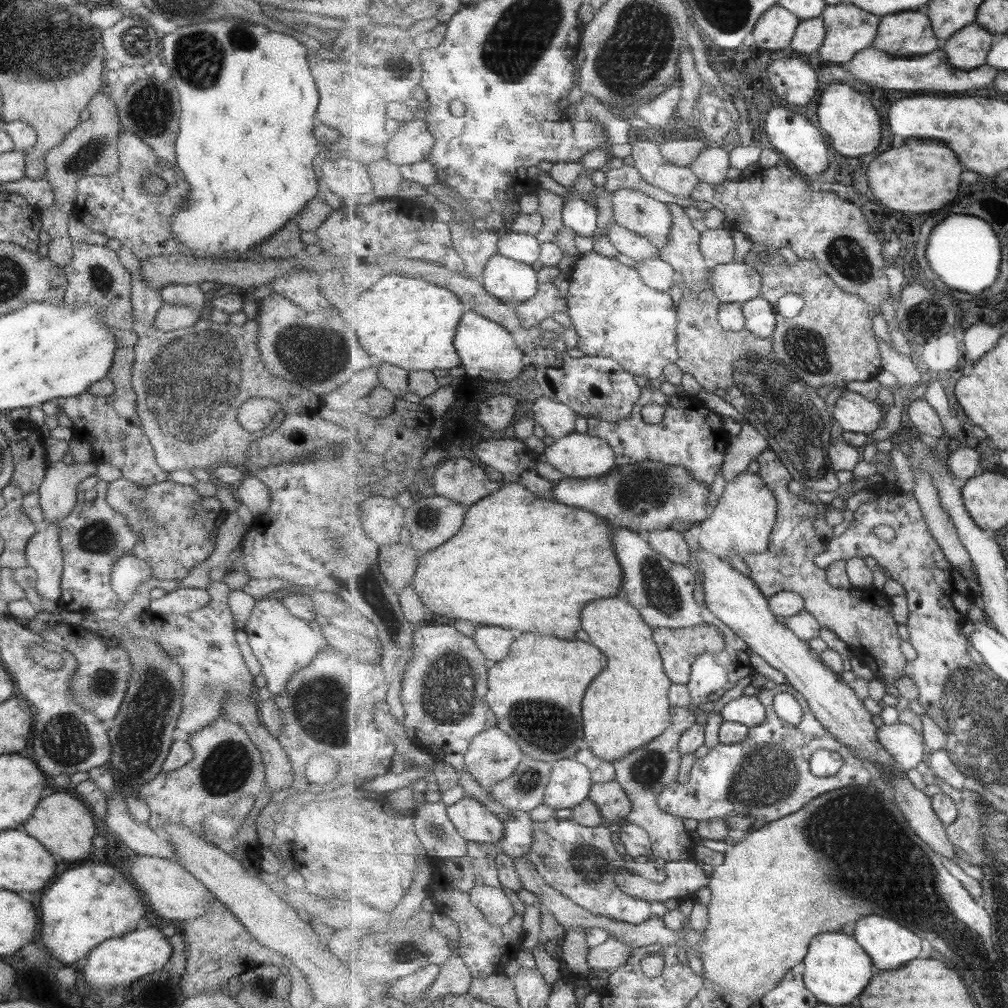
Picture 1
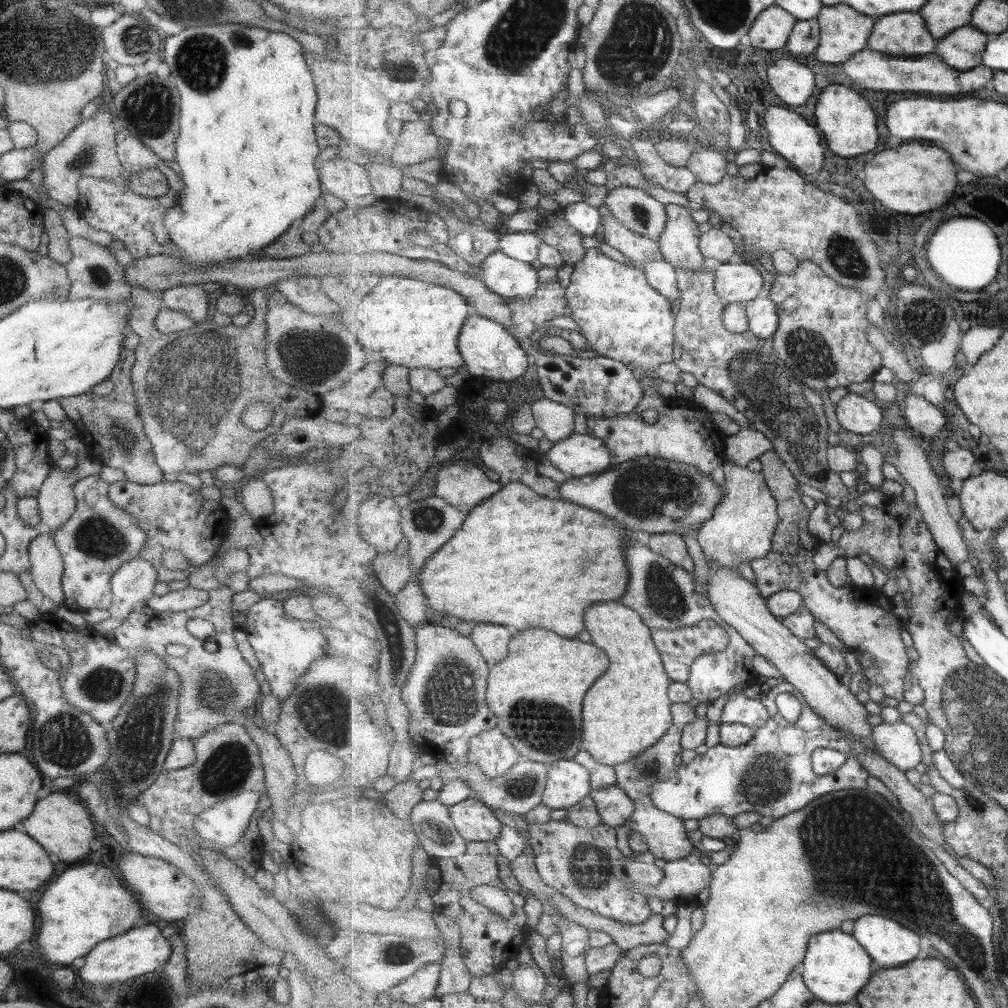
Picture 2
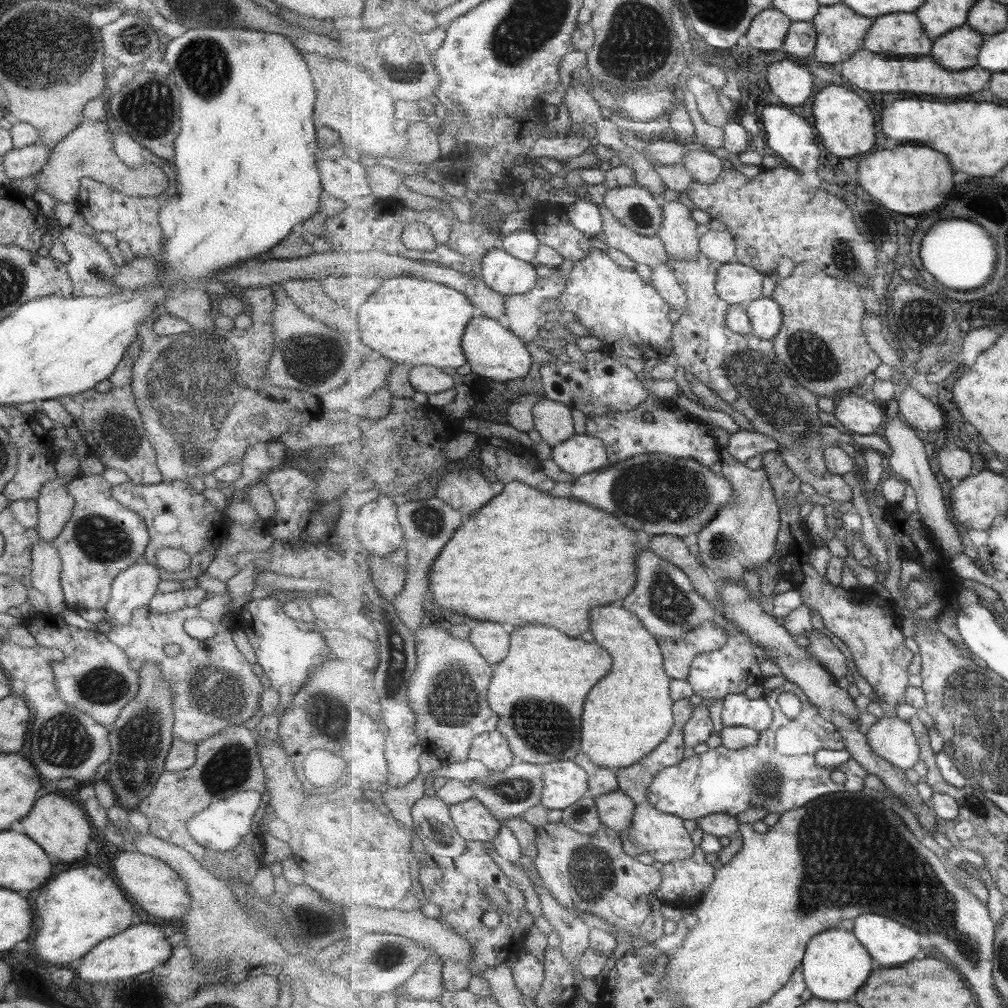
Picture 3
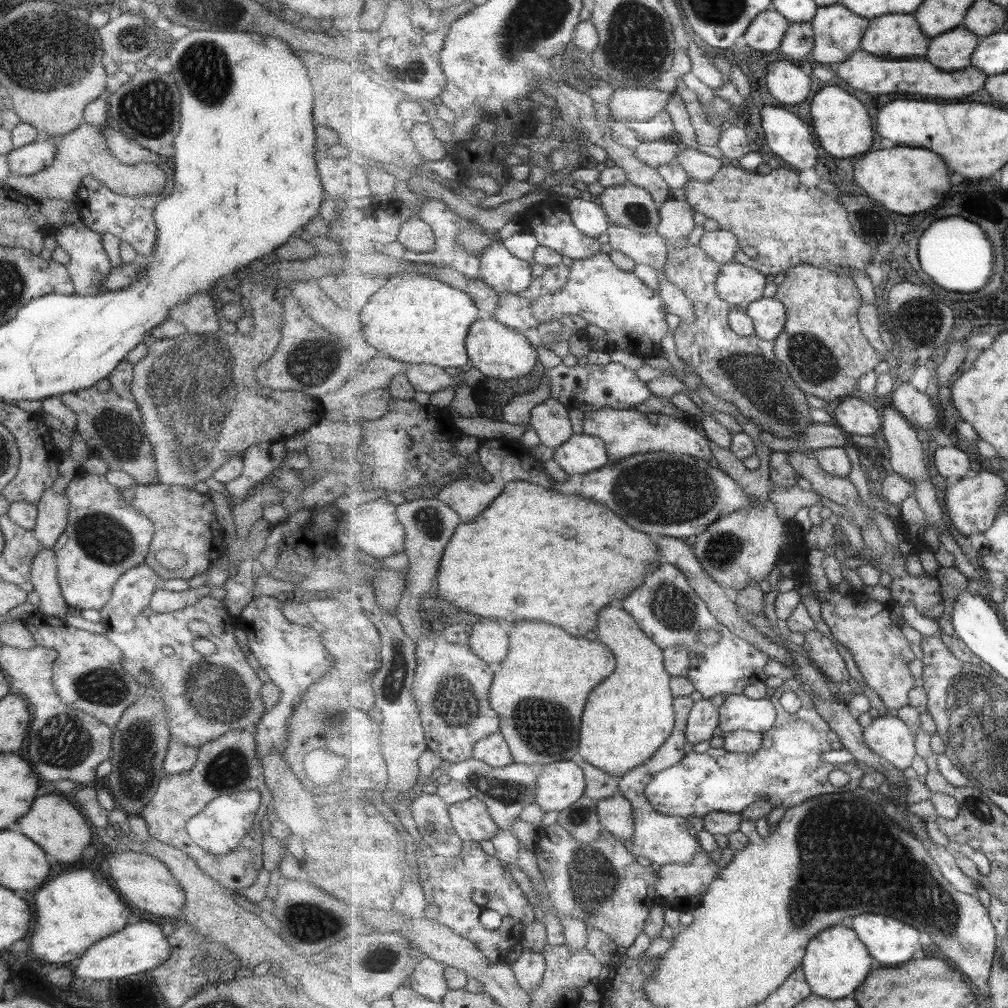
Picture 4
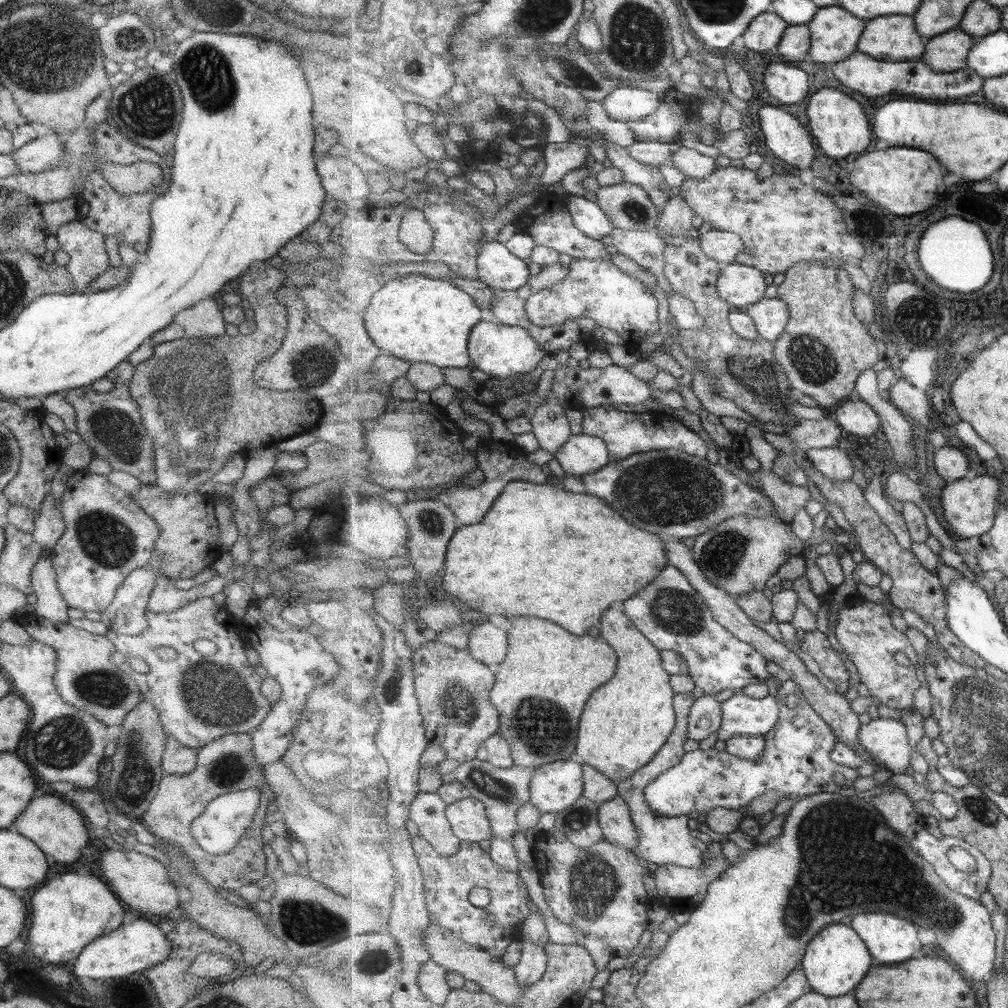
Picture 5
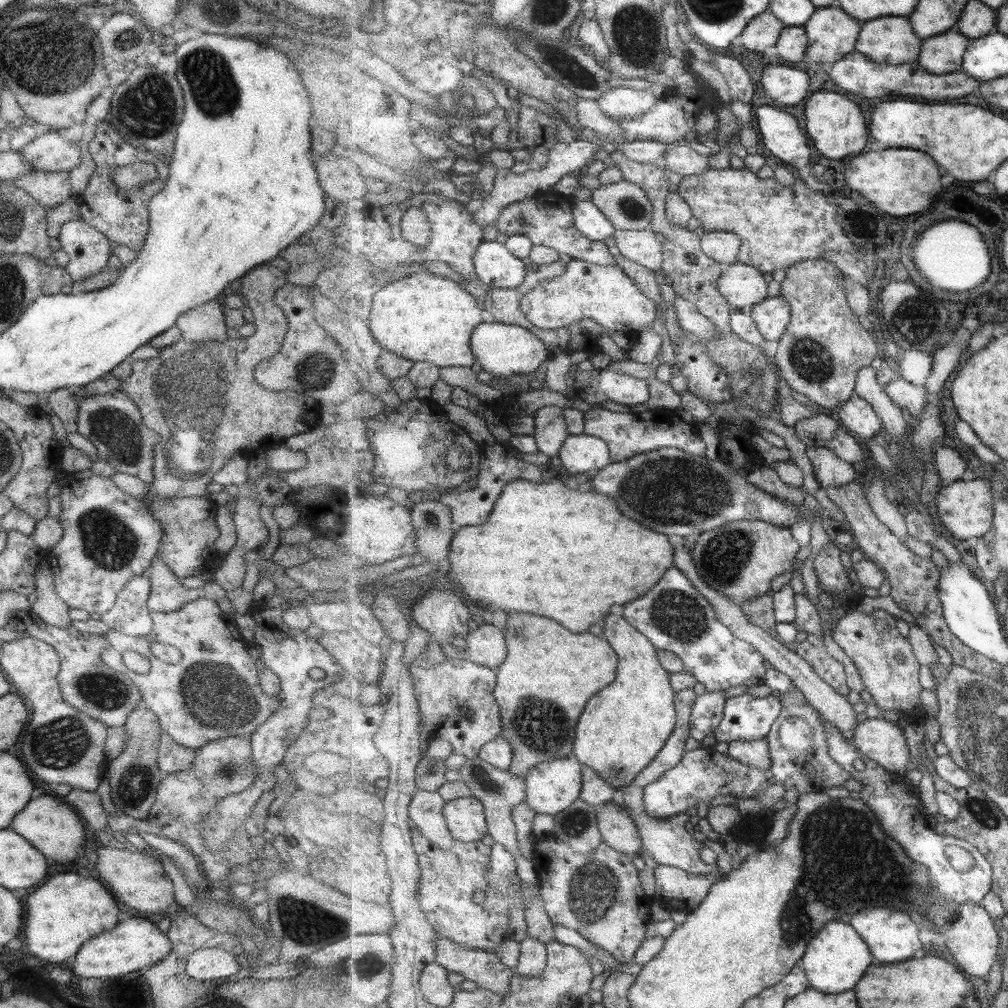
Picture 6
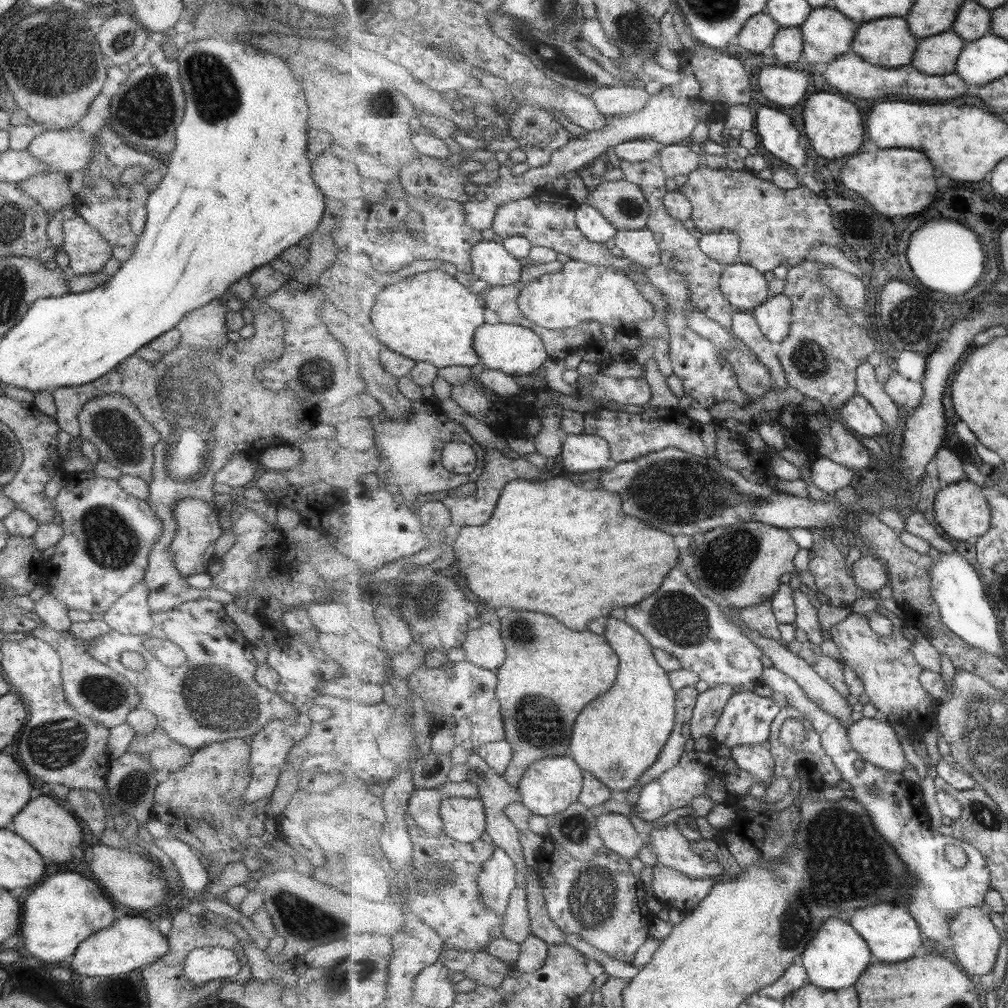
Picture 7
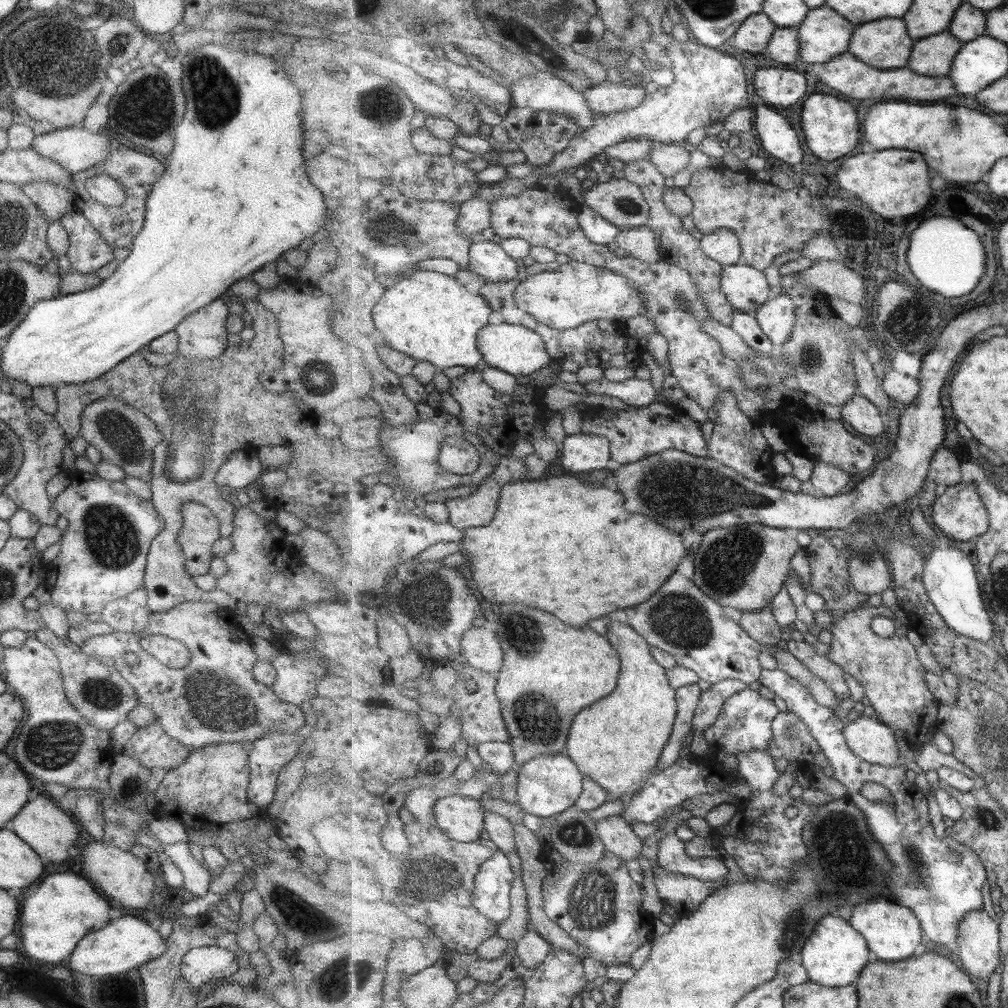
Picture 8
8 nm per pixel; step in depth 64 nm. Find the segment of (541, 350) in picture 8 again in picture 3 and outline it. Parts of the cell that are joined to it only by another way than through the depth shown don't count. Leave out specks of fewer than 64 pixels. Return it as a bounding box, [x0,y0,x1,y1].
[462,313,533,382]

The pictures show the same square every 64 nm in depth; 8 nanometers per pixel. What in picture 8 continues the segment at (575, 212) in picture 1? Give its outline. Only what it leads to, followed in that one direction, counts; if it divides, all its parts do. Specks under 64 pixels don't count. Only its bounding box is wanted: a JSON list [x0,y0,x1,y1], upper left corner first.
[578,204,621,246]

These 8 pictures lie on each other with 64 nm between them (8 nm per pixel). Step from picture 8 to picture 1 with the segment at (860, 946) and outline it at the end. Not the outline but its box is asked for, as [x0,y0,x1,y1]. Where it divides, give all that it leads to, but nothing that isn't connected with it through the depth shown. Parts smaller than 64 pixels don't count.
[804,932,873,1006]

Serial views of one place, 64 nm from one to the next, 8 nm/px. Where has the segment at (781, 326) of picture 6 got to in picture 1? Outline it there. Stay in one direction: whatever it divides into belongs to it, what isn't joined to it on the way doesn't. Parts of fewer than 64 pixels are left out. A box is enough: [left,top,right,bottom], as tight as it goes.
[743,294,777,339]

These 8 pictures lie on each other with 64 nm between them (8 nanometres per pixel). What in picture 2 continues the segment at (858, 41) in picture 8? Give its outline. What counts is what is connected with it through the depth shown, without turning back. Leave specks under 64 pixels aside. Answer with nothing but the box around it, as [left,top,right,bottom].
[870,12,937,58]

